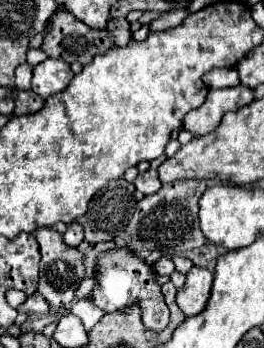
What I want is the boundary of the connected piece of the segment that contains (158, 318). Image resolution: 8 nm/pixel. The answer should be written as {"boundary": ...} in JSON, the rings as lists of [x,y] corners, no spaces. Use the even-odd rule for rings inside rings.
{"boundary":[[[125,247],[105,251],[101,257],[97,257],[95,285],[91,291],[91,301],[105,313],[125,311],[131,305],[137,305],[141,309],[143,325],[151,331],[163,331],[169,323],[169,309],[163,301],[161,285],[157,283],[157,273],[153,265],[147,265],[145,261],[137,259],[135,253]]]}

